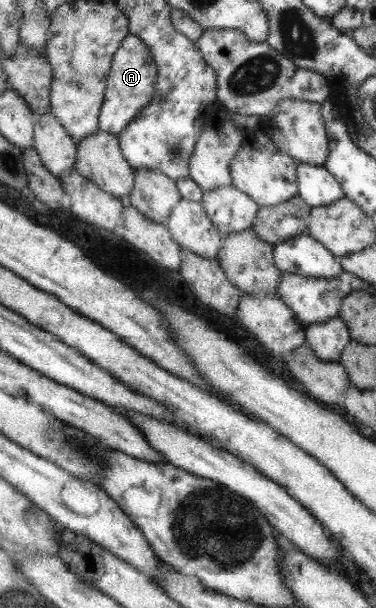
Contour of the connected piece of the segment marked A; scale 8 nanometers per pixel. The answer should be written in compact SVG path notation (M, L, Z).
M128 33L118 47L107 76L107 89L99 114L99 130L119 134L136 118L153 99L158 76L157 64L141 38Z

